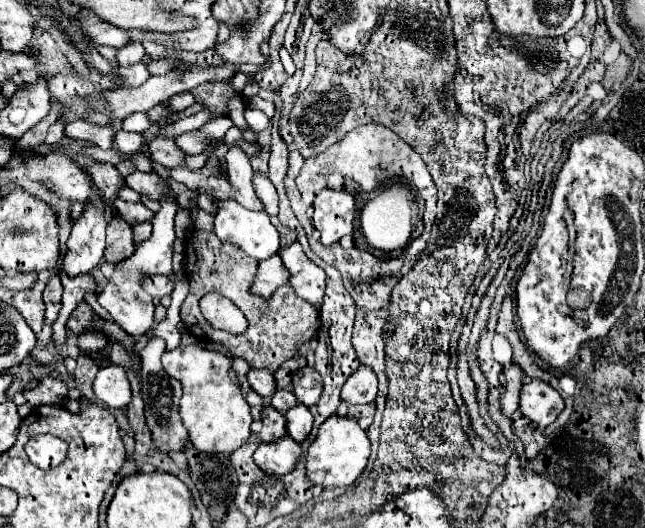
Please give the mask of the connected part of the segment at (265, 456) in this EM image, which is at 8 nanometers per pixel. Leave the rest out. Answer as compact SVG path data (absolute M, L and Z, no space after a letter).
M284 436L272 444L260 444L254 452L254 462L268 476L284 476L296 468L302 456L302 448L290 436Z

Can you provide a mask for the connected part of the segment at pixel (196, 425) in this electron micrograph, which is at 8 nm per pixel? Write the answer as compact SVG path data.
M178 346L176 350L164 352L162 366L170 376L182 382L184 394L180 400L180 416L196 450L210 454L232 454L248 440L252 416L238 384L234 384L228 376L232 360L220 352L200 346Z

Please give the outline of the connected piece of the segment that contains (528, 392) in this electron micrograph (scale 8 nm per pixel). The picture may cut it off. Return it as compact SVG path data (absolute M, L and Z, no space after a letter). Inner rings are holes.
M526 378L520 396L520 410L532 420L532 424L536 424L536 428L544 430L564 410L564 398L548 382Z

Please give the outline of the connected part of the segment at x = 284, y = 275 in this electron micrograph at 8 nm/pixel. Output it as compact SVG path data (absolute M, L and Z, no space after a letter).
M274 254L268 260L262 260L258 264L256 276L254 276L254 284L250 286L250 292L262 298L270 298L272 292L288 282L288 272L282 266L282 260L278 254Z

